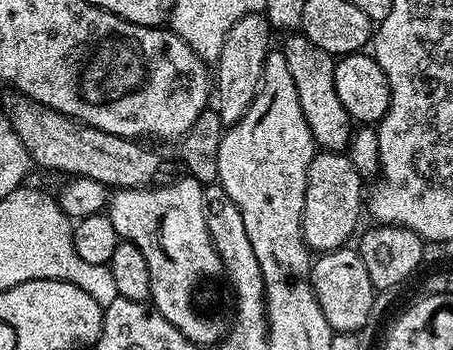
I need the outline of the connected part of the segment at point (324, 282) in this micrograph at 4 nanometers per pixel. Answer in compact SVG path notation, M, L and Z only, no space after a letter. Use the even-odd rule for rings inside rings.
M343 248L319 253L310 268L310 283L320 304L320 312L324 312L324 320L328 320L335 332L362 332L369 324L376 291L372 280L368 280L368 268L364 268L364 260L357 249Z

